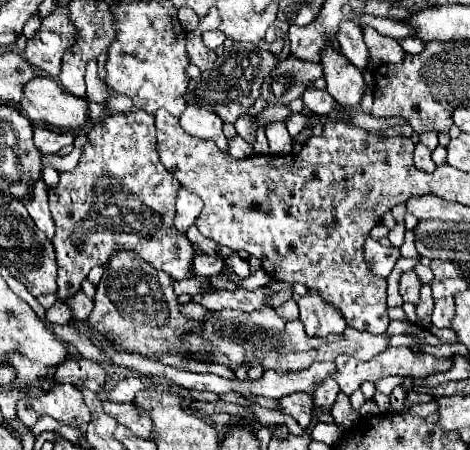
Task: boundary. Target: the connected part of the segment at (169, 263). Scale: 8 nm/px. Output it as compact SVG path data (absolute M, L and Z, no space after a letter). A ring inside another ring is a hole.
M132 110L128 114L108 114L96 122L88 132L88 142L82 150L78 166L60 174L60 182L50 190L50 212L56 222L56 236L52 240L58 262L58 296L66 298L80 290L92 266L104 266L120 248L140 254L154 268L164 270L172 280L190 278L192 244L186 236L178 236L174 228L176 192L180 182L160 164L156 152L156 126L154 116L148 112Z

